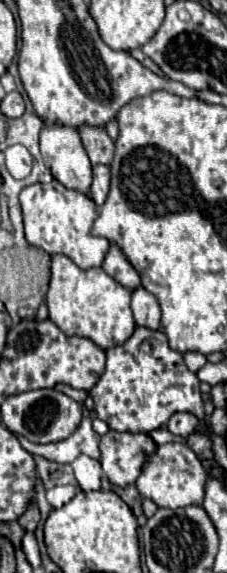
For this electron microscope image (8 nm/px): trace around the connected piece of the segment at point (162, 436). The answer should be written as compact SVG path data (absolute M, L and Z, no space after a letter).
M154 430L148 434L156 444L166 444L166 442L184 442L184 438L170 434L168 430Z

